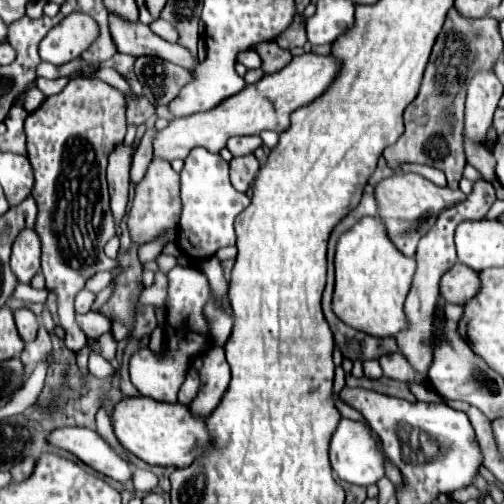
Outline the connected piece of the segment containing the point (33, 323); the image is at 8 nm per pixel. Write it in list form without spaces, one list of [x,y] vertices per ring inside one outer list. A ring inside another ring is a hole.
[[[16,309],[14,319],[16,319],[16,327],[18,327],[20,337],[24,341],[32,341],[36,337],[36,331],[38,331],[36,315],[30,309]]]

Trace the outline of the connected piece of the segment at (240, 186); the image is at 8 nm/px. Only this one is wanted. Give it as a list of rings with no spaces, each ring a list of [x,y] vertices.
[[[244,155],[244,157],[234,157],[230,161],[230,181],[232,185],[240,191],[246,193],[250,183],[254,181],[260,165],[254,155]]]

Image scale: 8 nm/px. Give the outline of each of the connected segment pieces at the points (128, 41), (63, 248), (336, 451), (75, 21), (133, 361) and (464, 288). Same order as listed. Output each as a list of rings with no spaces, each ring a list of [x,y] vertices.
[[[110,15],[110,31],[120,53],[128,53],[134,57],[142,57],[142,55],[160,57],[188,71],[196,69],[196,61],[186,47],[164,41],[162,37],[152,33],[148,25],[130,23],[130,21],[120,19],[118,15]]]
[[[70,79],[68,85],[28,115],[24,123],[28,139],[28,159],[34,171],[32,197],[38,205],[36,233],[42,239],[42,273],[46,277],[46,289],[58,295],[58,315],[64,327],[64,343],[70,351],[80,351],[86,345],[86,335],[74,321],[74,297],[86,285],[86,281],[98,271],[110,271],[116,261],[104,255],[104,245],[116,235],[116,223],[110,211],[110,197],[106,185],[106,163],[114,145],[124,141],[126,135],[126,97],[116,87],[102,79]]]
[[[348,419],[340,421],[338,429],[332,435],[332,443],[330,443],[330,463],[332,463],[334,473],[342,481],[362,485],[362,487],[378,483],[386,473],[384,471],[384,455],[364,421],[348,421]]]
[[[72,13],[40,41],[40,57],[52,65],[64,65],[80,57],[96,41],[96,35],[98,27],[90,15]]]
[[[174,267],[168,273],[168,317],[166,317],[166,353],[154,355],[152,351],[136,351],[130,357],[130,381],[140,395],[152,397],[164,403],[176,403],[180,385],[186,379],[190,359],[200,355],[208,343],[208,321],[202,313],[210,297],[206,275],[196,267]]]
[[[456,263],[440,279],[440,295],[446,297],[448,303],[464,305],[478,293],[478,289],[480,289],[478,273],[462,263]]]

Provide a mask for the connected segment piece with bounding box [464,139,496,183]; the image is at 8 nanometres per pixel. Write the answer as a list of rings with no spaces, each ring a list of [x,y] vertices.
[[[468,139],[464,141],[464,145],[466,145],[466,159],[468,159],[468,163],[470,163],[472,167],[476,167],[476,169],[482,173],[484,179],[488,179],[488,181],[494,183],[494,181],[496,181],[496,171],[494,171],[496,159],[494,159],[494,155],[492,155],[486,147],[470,145]]]

